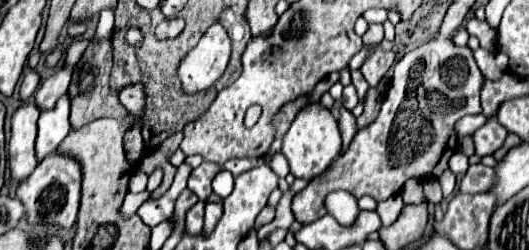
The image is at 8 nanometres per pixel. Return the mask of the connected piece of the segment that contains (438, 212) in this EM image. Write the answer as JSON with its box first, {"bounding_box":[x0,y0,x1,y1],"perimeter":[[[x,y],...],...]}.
{"bounding_box":[423,179,444,221],"perimeter":[[[436,179],[423,181],[423,190],[426,199],[435,205],[435,219],[441,221],[444,217],[444,212],[440,205],[442,189],[439,181]]]}

